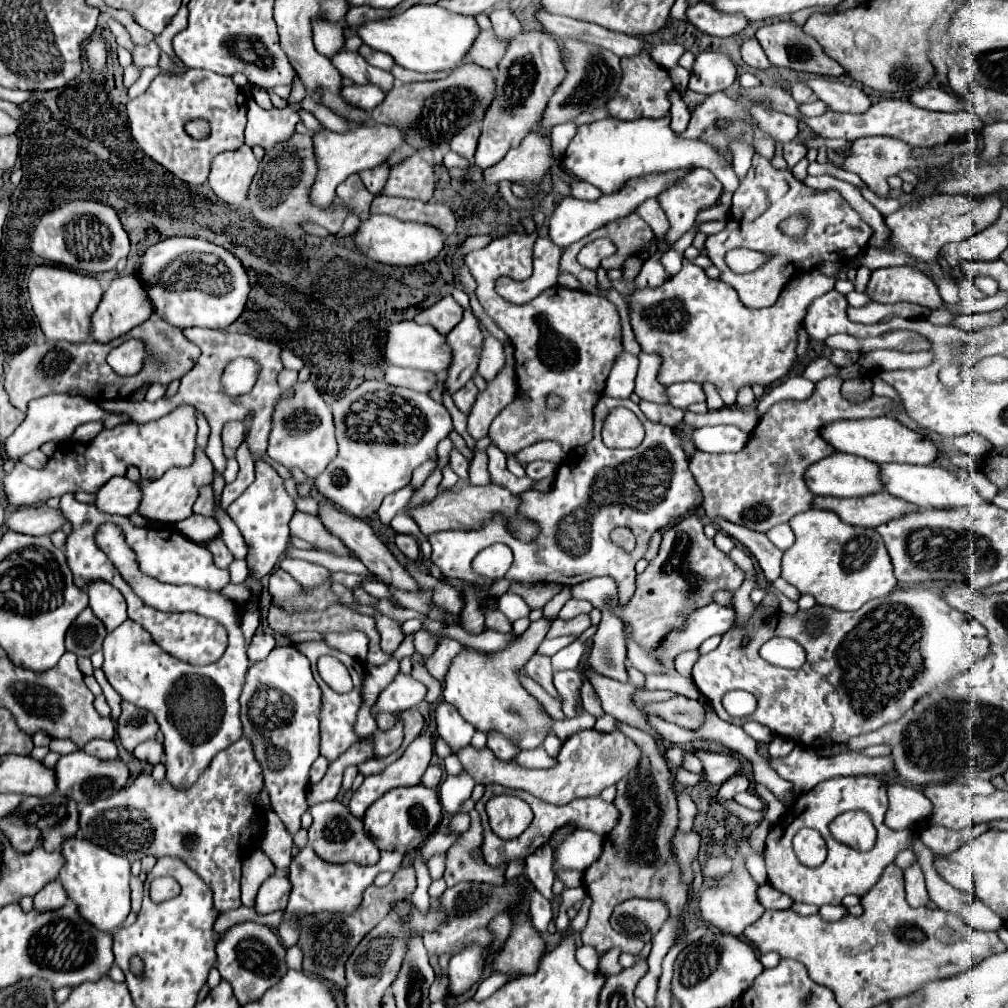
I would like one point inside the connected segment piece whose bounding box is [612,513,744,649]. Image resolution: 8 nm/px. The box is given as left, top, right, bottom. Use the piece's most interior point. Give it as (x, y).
(688, 568)

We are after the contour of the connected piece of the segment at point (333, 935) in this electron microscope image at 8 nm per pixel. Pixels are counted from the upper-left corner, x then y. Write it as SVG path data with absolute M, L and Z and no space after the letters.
M402 867L402 871L394 873L394 879L386 885L386 887L376 887L370 885L364 895L362 895L362 903L352 911L352 913L332 913L332 911L320 911L320 913L312 913L312 915L302 915L298 917L300 923L300 939L298 939L298 947L304 953L304 973L306 975L318 975L322 979L332 981L334 985L340 987L340 991L344 993L346 987L346 971L344 965L348 961L348 957L352 955L354 947L362 941L362 937L374 927L378 925L392 909L392 901L404 901L406 897L410 897L416 889L416 875L414 875L414 867Z

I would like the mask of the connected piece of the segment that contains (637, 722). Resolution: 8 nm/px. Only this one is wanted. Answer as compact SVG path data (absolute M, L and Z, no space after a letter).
M584 667L584 675L586 679L594 685L600 701L602 701L602 709L616 717L618 721L622 723L628 723L628 725L634 725L642 731L646 731L648 735L660 739L660 735L656 733L656 729L648 723L644 711L640 711L634 703L632 703L632 695L638 691L636 685L632 683L620 683L620 681L614 681L614 679L608 679L608 677L602 677L598 673L594 673L592 669Z

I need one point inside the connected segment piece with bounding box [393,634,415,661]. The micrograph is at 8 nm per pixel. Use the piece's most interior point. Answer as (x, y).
(406, 648)

